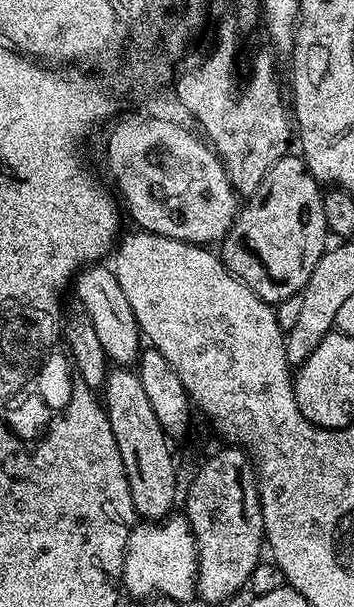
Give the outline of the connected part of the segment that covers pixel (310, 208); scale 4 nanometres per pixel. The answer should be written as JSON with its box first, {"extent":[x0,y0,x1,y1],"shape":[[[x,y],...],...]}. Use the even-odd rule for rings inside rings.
{"extent":[221,153,329,305],"shape":[[[288,153],[265,173],[261,189],[240,206],[231,230],[221,241],[221,258],[257,297],[278,305],[300,294],[317,261],[328,250],[329,232],[322,204],[324,188],[315,180],[302,157]]]}

